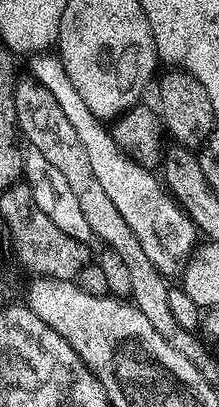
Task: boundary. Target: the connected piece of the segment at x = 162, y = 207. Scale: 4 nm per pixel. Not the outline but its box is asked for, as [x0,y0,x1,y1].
[28,53,199,277]

